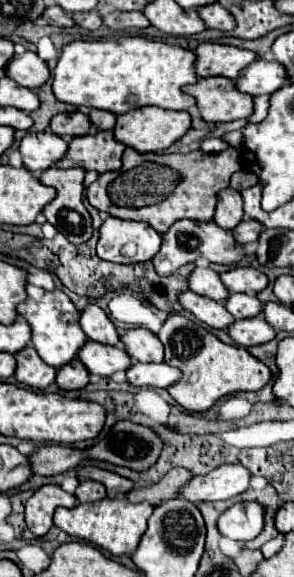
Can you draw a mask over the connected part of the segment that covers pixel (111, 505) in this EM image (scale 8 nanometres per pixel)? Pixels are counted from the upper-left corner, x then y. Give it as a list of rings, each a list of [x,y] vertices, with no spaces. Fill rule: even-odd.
[[[103,498],[95,504],[79,504],[75,508],[57,508],[55,516],[53,516],[53,524],[77,538],[83,538],[107,552],[111,552],[113,556],[131,556],[135,552],[135,548],[139,546],[141,536],[147,530],[147,520],[153,514],[153,506],[147,502],[139,502],[139,504],[131,504],[125,498]]]

